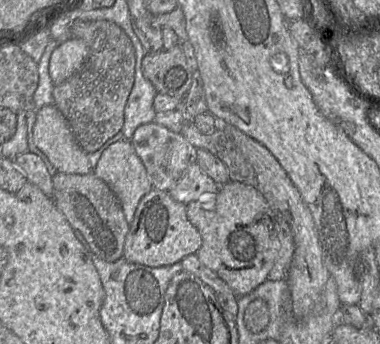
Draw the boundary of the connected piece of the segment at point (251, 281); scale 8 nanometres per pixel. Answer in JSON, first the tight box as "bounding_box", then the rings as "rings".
{"bounding_box":[186,181,279,297],"rings":[[[233,181],[220,186],[216,194],[203,194],[198,201],[186,205],[187,219],[202,238],[196,257],[217,274],[236,297],[252,292],[267,280],[279,251],[275,215],[257,188]]]}

